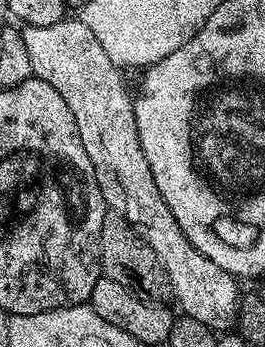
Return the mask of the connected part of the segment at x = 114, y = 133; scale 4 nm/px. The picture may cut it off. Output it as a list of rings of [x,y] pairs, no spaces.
[[[80,19],[70,20],[52,23],[52,27],[28,25],[21,30],[33,76],[56,87],[64,103],[68,103],[68,111],[72,111],[72,119],[76,119],[80,143],[84,143],[84,151],[88,151],[88,159],[92,159],[96,183],[107,206],[124,215],[127,223],[140,231],[152,247],[168,275],[170,292],[173,300],[178,300],[181,312],[196,319],[196,323],[204,323],[204,327],[209,329],[233,330],[238,320],[239,282],[231,273],[224,271],[224,267],[216,267],[208,255],[196,251],[196,247],[192,247],[182,234],[182,228],[176,223],[172,211],[168,211],[152,179],[148,159],[140,147],[132,93],[122,82],[123,70],[108,59],[104,47],[100,47],[96,35],[88,31],[85,23]]]

